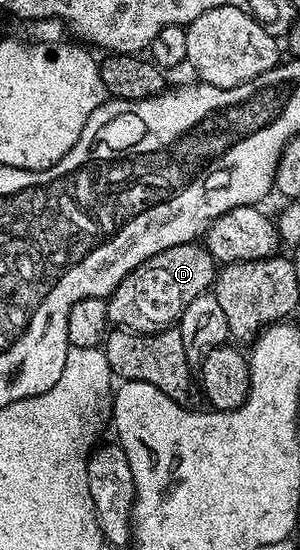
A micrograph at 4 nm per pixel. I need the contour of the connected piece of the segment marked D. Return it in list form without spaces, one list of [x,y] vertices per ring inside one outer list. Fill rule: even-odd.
[[[200,242],[175,245],[143,261],[143,265],[119,281],[107,300],[109,322],[114,328],[142,333],[164,328],[180,320],[187,304],[212,288],[218,270],[217,260],[211,257],[211,253]]]

